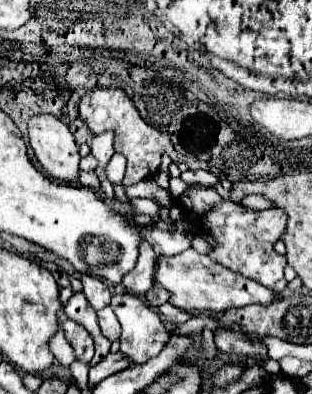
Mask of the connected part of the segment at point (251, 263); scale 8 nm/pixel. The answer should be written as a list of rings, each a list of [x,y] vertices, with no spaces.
[[[191,186],[191,190],[181,196],[181,206],[183,206],[185,214],[203,216],[207,232],[213,232],[217,246],[209,252],[209,256],[215,262],[231,268],[233,272],[239,272],[239,274],[251,278],[251,280],[257,280],[259,284],[263,284],[271,290],[279,290],[279,292],[285,290],[287,280],[283,278],[283,268],[285,268],[287,260],[285,260],[285,256],[277,254],[273,248],[273,244],[283,234],[285,224],[287,224],[285,210],[281,210],[281,208],[251,210],[233,200],[221,202],[221,196],[215,190],[205,190],[201,186]]]

